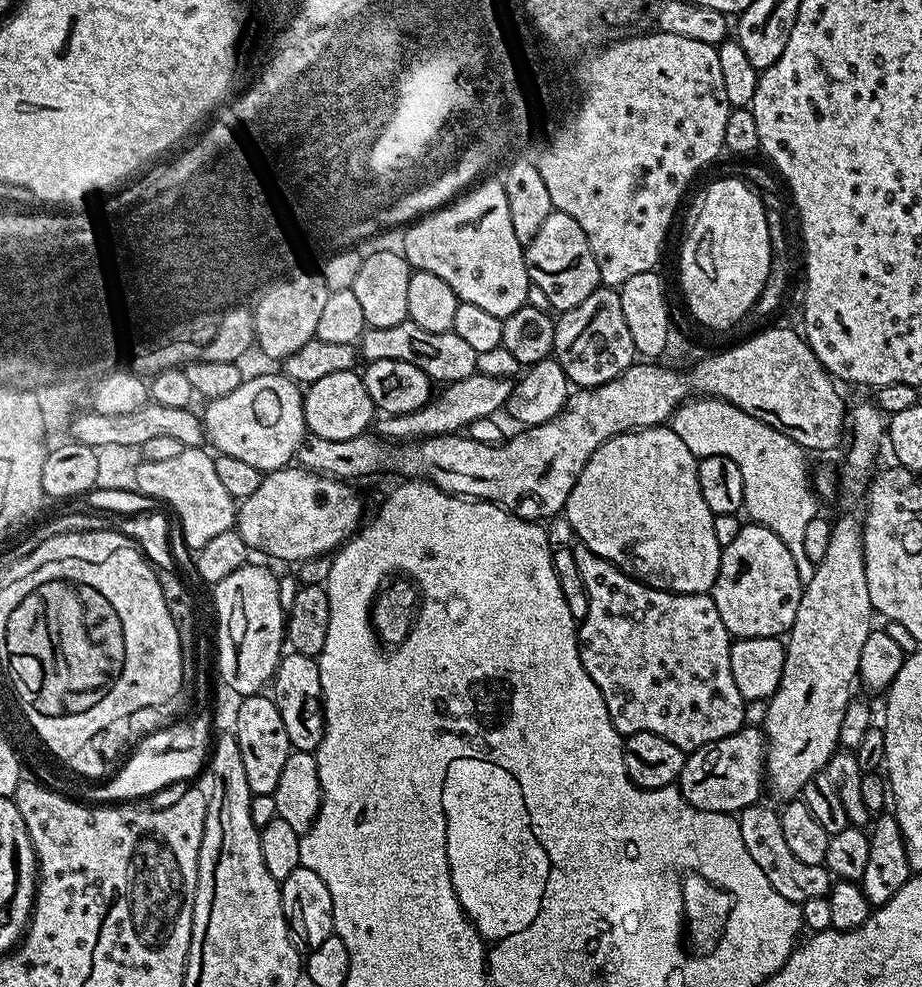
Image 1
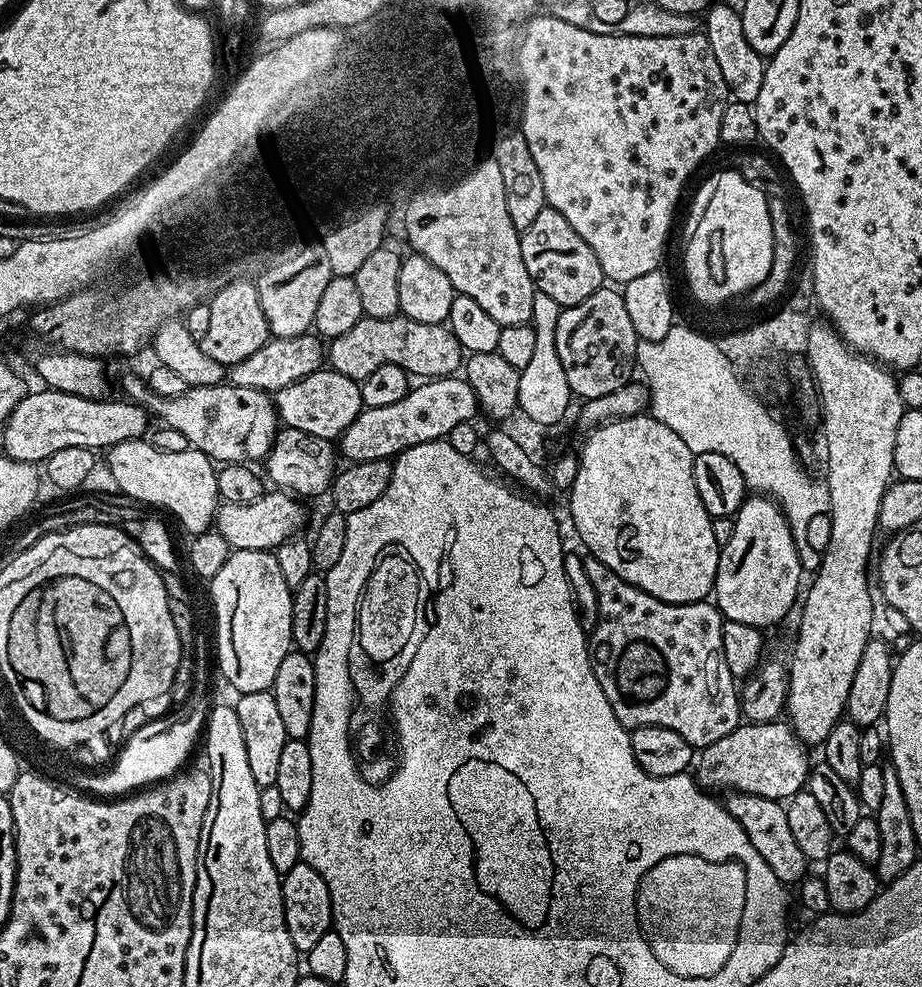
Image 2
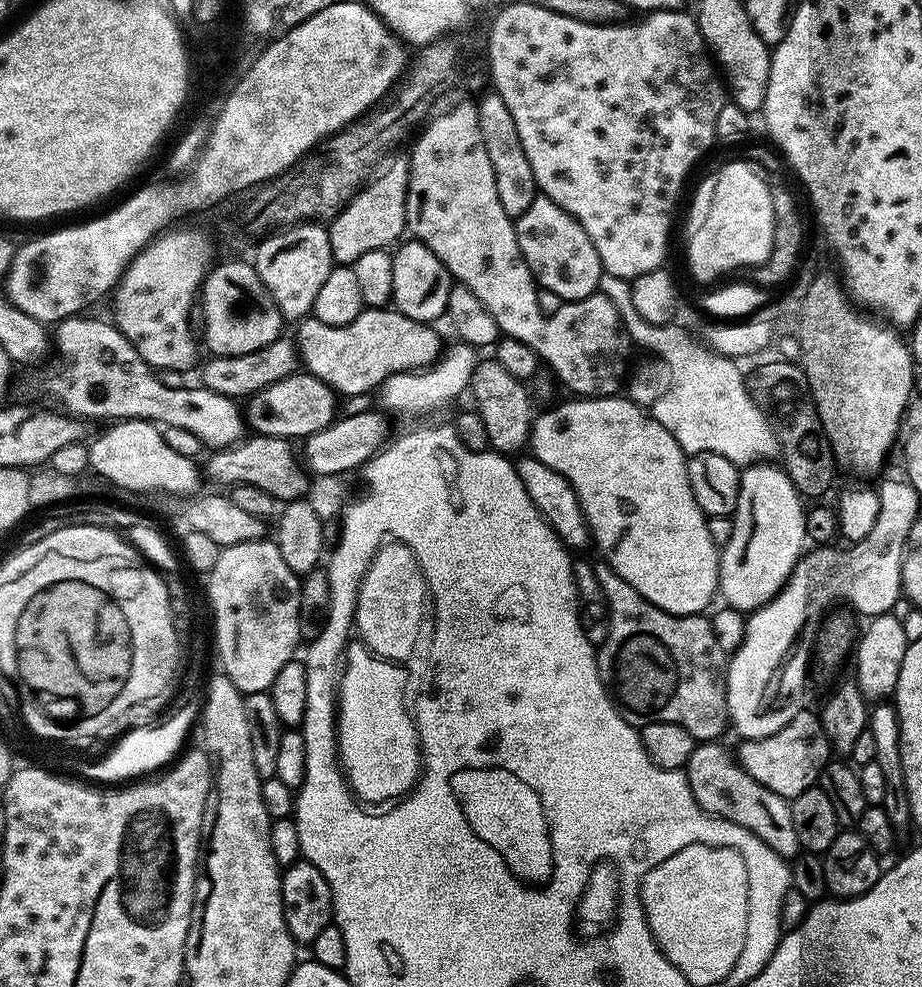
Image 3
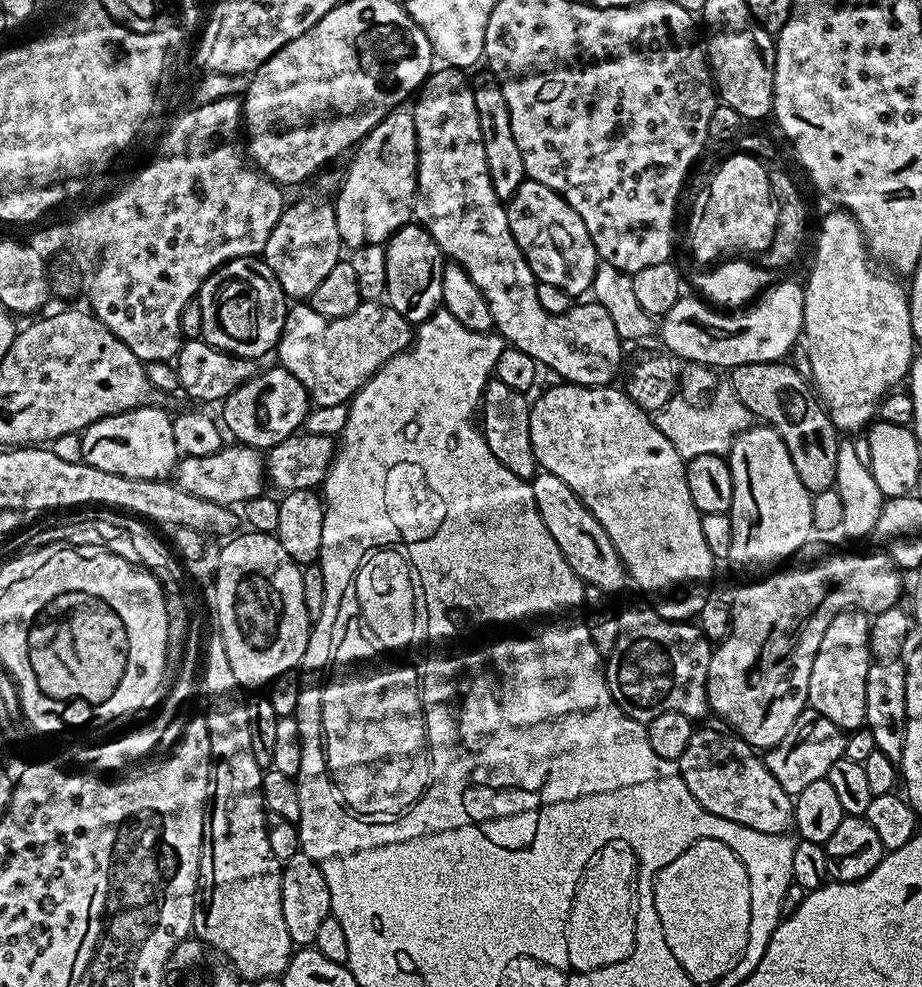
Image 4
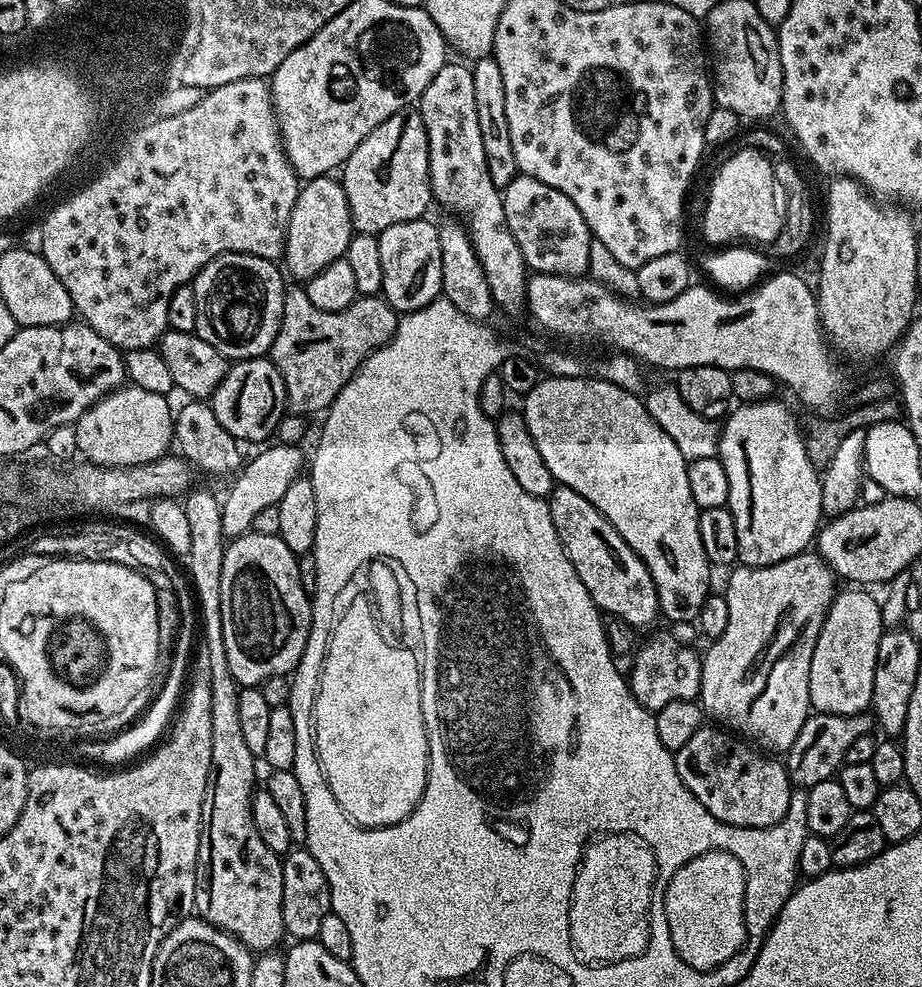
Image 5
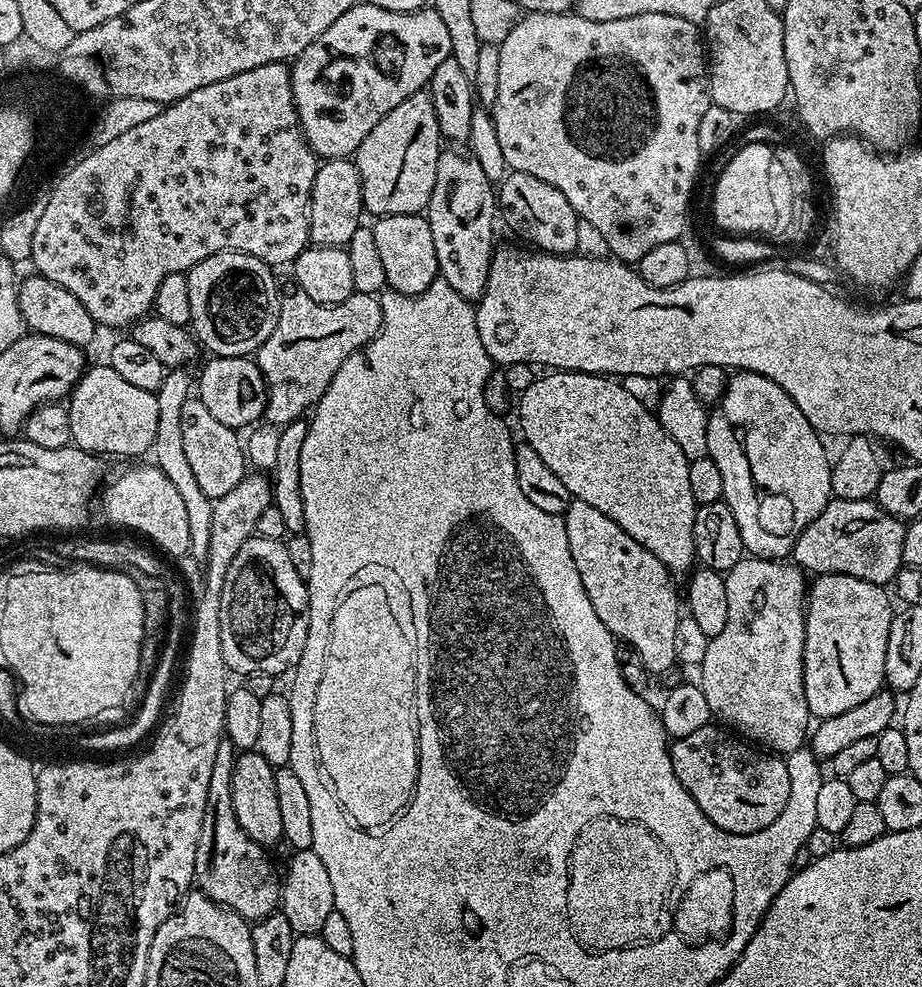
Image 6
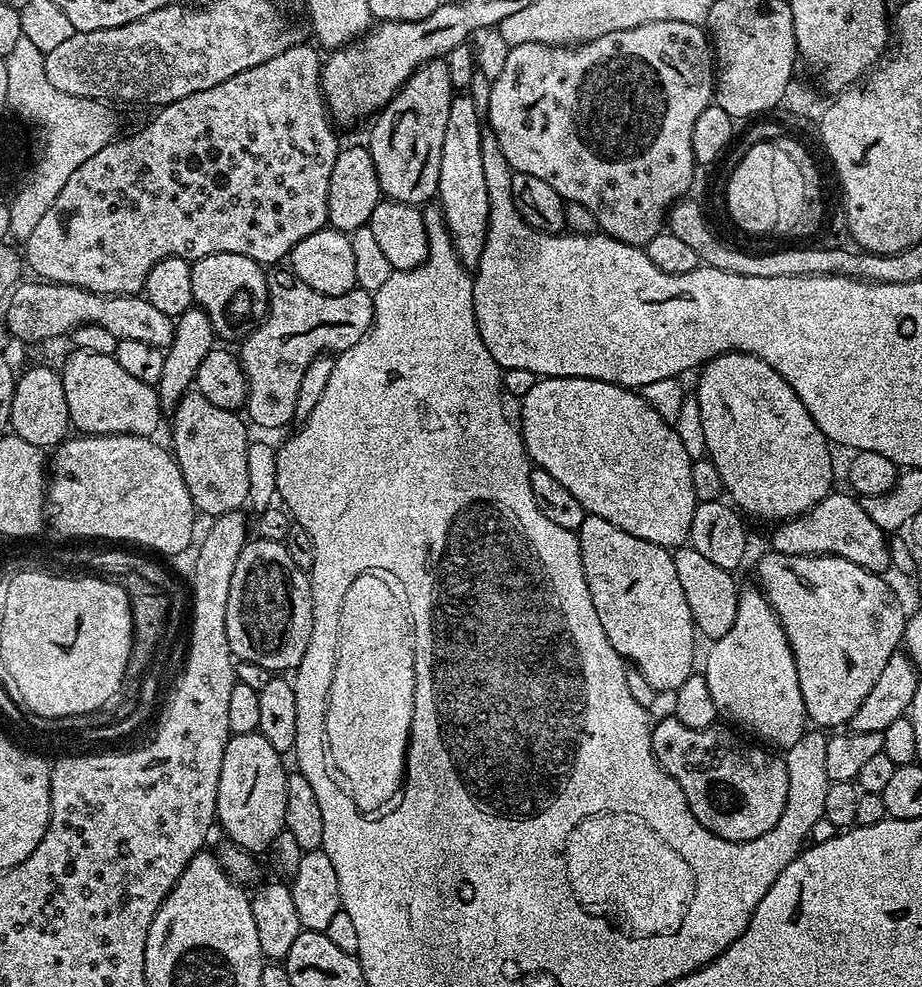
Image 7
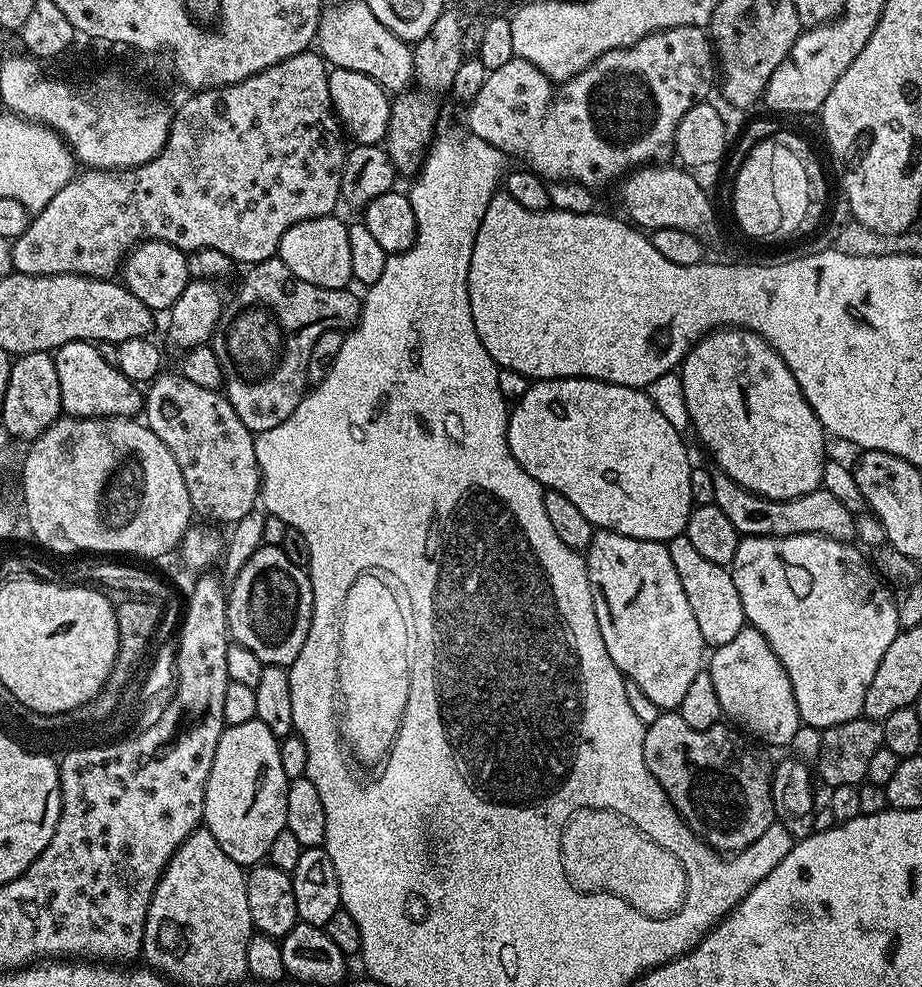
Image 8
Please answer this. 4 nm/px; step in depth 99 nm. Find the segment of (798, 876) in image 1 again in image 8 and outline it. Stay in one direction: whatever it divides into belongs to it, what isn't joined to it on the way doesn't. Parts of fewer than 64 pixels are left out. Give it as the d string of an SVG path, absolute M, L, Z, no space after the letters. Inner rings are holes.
M664 710L661 711L660 717L652 724L647 725L644 729L644 757L646 758L646 766L650 770L650 774L654 774L654 778L658 778L658 782L662 786L662 790L666 790L666 794L670 798L670 802L682 814L682 818L688 822L695 832L699 832L701 838L708 844L709 848L714 848L718 852L731 854L740 852L746 846L750 846L758 838L762 838L762 834L766 834L766 830L774 823L776 815L775 808L772 805L772 774L773 769L770 764L764 761L764 756L755 748L753 741L747 735L741 734L735 727L717 726L708 728L705 732L702 730L694 730L690 726L686 726L686 722L682 722L679 711Z

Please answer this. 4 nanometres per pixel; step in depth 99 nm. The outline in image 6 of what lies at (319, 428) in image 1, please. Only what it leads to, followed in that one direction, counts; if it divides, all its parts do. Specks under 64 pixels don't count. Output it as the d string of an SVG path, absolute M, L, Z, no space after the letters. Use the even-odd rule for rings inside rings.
M212 356L198 372L198 399L218 422L237 430L255 425L268 405L268 387L255 359L247 356Z

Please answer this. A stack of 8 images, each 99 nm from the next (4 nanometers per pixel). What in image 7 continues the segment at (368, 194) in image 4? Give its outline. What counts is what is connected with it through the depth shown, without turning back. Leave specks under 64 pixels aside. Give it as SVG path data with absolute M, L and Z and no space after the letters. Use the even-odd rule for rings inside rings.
M440 58L428 60L371 121L372 133L366 139L366 147L374 160L381 197L417 206L427 205L435 197L442 162L442 137L446 135L446 114L453 95L447 63Z

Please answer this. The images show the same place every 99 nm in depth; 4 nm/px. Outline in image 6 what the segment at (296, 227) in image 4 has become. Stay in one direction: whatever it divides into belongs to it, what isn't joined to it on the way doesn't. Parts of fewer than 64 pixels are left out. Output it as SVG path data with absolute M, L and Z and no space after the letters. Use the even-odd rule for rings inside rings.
M351 159L324 160L316 169L314 186L308 203L308 239L313 245L334 246L335 248L346 246L350 238L354 238L354 230L362 227L360 216L365 215L364 203L362 202L362 186L360 175L355 163Z

